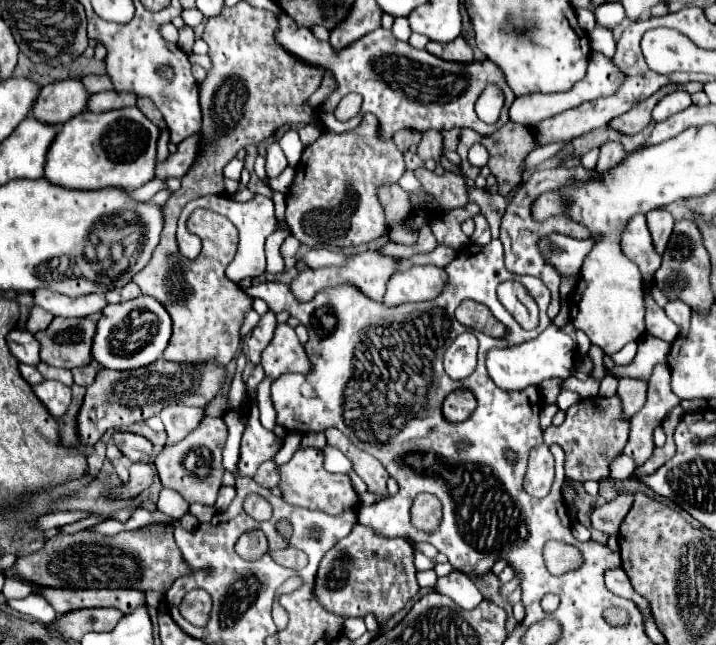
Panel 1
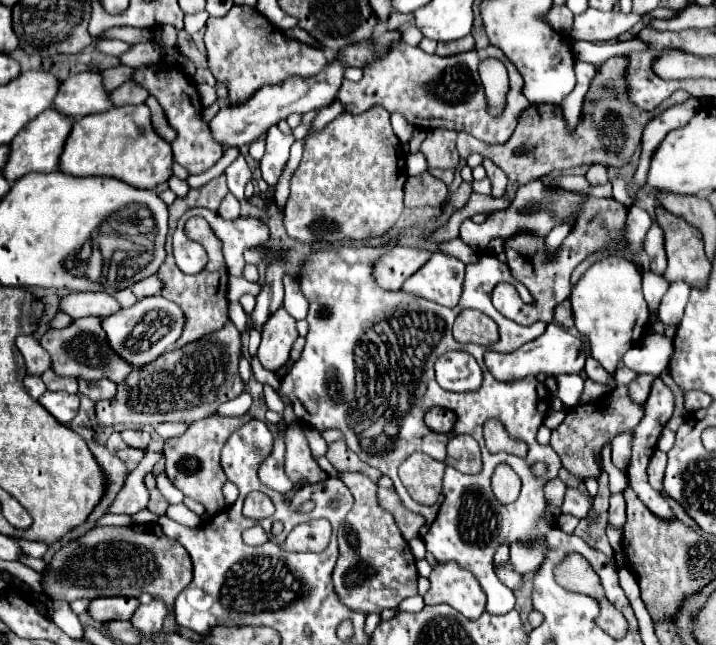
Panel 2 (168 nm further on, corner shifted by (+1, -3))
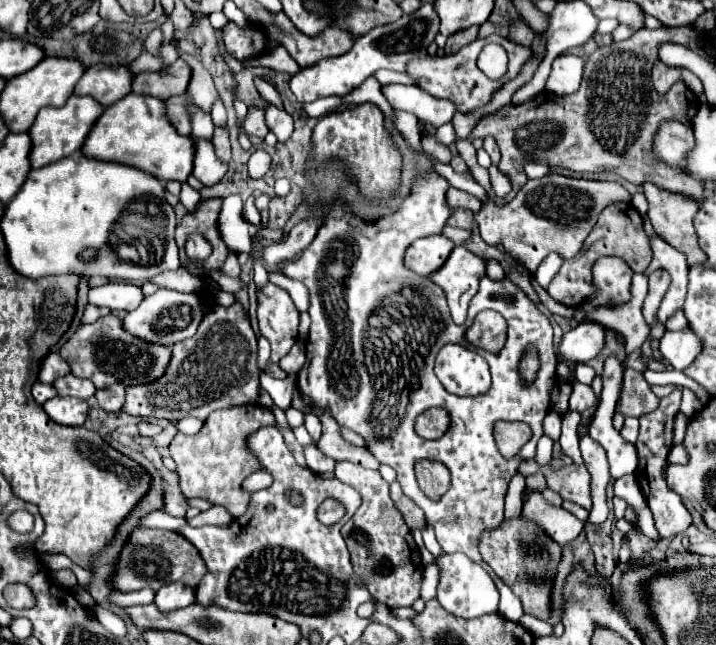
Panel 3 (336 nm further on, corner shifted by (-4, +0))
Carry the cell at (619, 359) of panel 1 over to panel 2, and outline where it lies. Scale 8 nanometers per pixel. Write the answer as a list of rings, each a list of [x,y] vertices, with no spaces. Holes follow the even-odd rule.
[[[648,335],[638,345],[634,345],[624,355],[624,365],[636,373],[652,373],[660,375],[664,369],[668,369],[668,361],[672,357],[672,339],[664,335]]]

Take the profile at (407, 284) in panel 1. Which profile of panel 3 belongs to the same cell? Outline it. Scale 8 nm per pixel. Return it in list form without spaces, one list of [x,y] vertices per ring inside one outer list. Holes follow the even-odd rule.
[[[455,246],[449,260],[431,274],[431,280],[445,290],[451,318],[455,324],[465,324],[469,300],[479,290],[479,280],[485,276],[485,258],[469,252],[465,246]]]

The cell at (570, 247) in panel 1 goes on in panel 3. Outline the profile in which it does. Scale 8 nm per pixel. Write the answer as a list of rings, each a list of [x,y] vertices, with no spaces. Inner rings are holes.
[[[663,122],[655,136],[655,154],[677,168],[685,168],[685,156],[693,150],[693,130],[687,124]]]

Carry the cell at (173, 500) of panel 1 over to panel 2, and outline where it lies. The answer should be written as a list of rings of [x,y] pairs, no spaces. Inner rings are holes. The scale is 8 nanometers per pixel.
[[[160,473],[158,475],[158,489],[160,489],[160,493],[164,495],[164,499],[170,503],[170,505],[176,505],[176,503],[182,503],[182,499],[184,499],[184,495],[170,483],[170,479],[164,475],[164,473]]]

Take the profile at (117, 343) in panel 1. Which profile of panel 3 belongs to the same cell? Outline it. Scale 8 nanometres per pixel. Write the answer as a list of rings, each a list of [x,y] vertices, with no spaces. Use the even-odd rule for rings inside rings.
[[[159,288],[155,294],[147,296],[139,304],[139,308],[131,310],[123,318],[123,326],[125,326],[125,330],[129,330],[133,336],[137,336],[141,340],[173,346],[175,342],[191,338],[197,332],[197,326],[201,324],[203,316],[209,312],[207,308],[201,308],[199,300],[201,300],[201,296],[195,296],[195,294],[183,294],[177,290]]]

